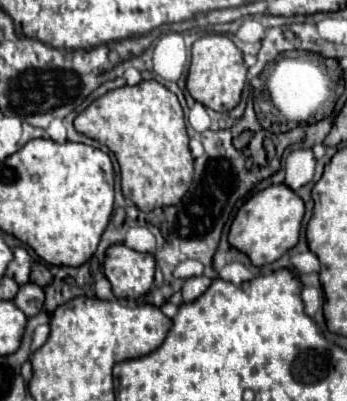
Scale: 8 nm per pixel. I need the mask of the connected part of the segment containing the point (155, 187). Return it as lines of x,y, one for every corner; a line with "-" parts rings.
157,80
121,86
97,98
75,118
75,130
107,146
121,166
121,190
139,210
179,204
193,178
193,156
177,96

